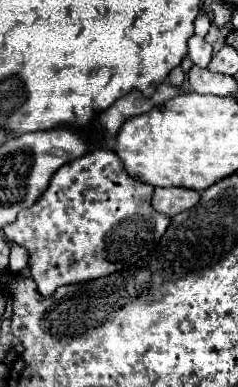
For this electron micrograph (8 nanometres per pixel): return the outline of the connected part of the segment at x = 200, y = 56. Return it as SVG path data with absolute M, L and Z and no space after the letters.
M193 35L193 37L189 39L189 53L187 53L187 55L189 55L189 59L193 61L193 65L205 69L205 67L209 65L211 57L213 57L213 49L211 49L211 45L209 45L203 37Z

